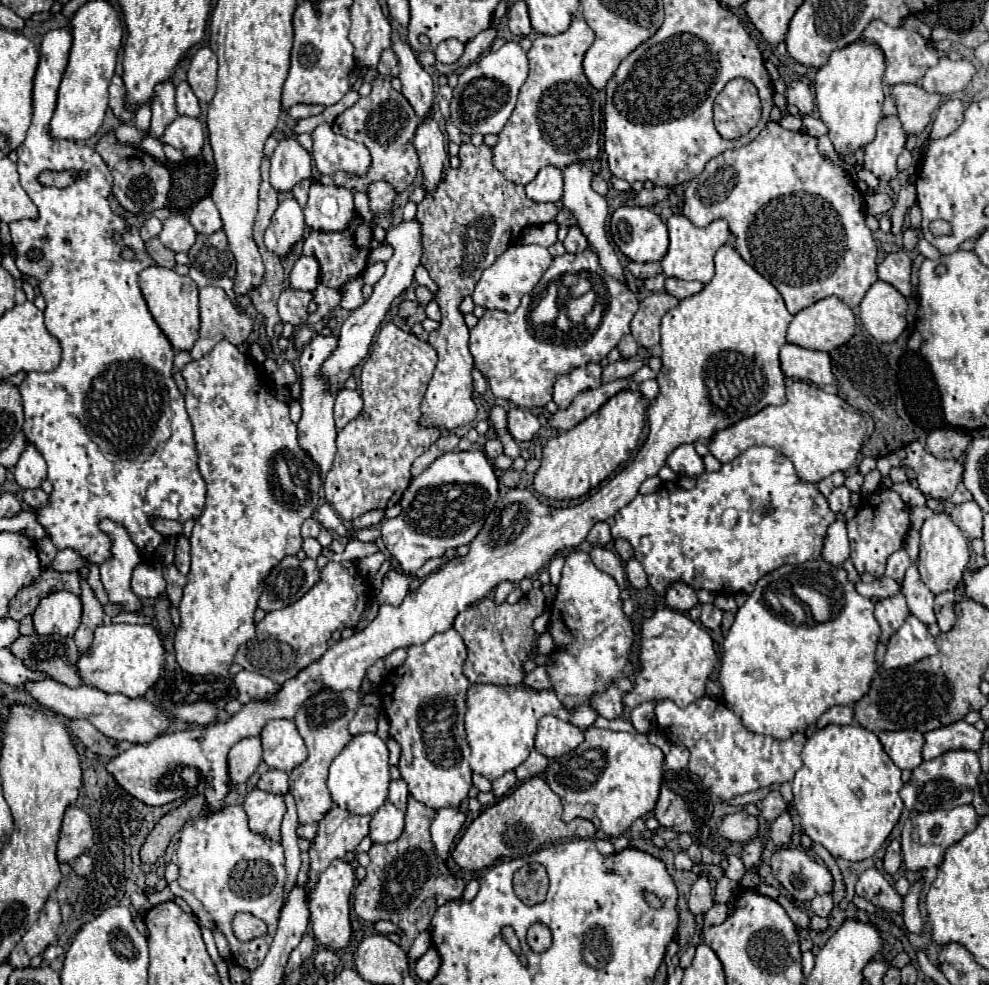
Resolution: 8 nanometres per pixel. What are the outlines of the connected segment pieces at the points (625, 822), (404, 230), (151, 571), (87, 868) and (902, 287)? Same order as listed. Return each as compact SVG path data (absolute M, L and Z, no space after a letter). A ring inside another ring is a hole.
M588 728L584 732L584 742L576 750L550 760L544 772L544 780L548 782L552 792L560 796L564 804L564 814L562 814L564 822L570 822L574 818L584 818L590 820L598 830L614 838L624 834L636 818L644 818L654 810L662 782L662 762L664 762L662 750L650 744L644 734Z
M412 218L408 222L400 222L398 226L388 230L386 244L390 244L394 248L394 256L386 264L386 274L378 280L378 284L374 286L374 292L366 300L366 304L360 306L358 310L350 312L350 316L346 318L346 322L342 324L342 328L338 332L336 350L324 360L324 364L320 368L320 376L326 382L326 390L334 396L344 388L346 380L352 378L352 370L368 356L372 338L374 338L376 330L380 328L392 300L414 284L414 270L420 264L420 256L422 256L422 224L418 222L418 218Z
M140 562L132 572L132 592L138 598L156 598L166 590L162 568L158 564Z
M82 854L82 856L78 856L78 858L74 860L72 868L76 870L78 876L88 876L88 874L92 872L92 858L90 858L88 854Z
M900 250L900 252L890 252L880 264L878 264L878 278L892 284L902 296L910 296L912 294L912 286L910 286L910 266L912 260L910 256Z

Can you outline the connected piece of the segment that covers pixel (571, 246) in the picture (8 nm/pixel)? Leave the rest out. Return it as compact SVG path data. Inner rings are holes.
M576 224L570 226L568 236L564 240L564 248L566 248L566 252L574 252L574 254L588 248L588 240L586 240L586 236L582 234L582 230Z

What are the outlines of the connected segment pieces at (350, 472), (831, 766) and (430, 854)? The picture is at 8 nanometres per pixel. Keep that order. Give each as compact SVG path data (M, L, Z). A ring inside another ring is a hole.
M392 322L380 328L376 344L370 356L366 358L362 366L362 376L360 376L360 394L364 398L364 410L356 420L348 422L348 426L344 426L338 432L338 440L336 440L338 452L334 458L334 466L324 478L326 500L330 502L330 506L336 510L336 514L342 520L354 520L370 510L376 510L376 508L386 510L398 504L404 490L408 488L412 480L410 476L412 462L440 438L440 430L432 430L420 424L422 420L420 404L422 404L426 386L432 378L432 372L436 368L436 362L438 362L436 350L430 344L420 342L414 334L404 332Z
M860 724L824 726L806 740L806 746L802 750L802 762L804 766L796 772L792 780L794 806L800 816L802 830L812 838L814 844L824 846L834 858L858 862L874 856L874 852L886 842L888 834L900 820L900 812L904 808L898 794L902 788L900 770L884 752L878 736L862 728Z
M410 796L406 828L402 836L390 844L372 844L368 850L368 876L354 890L356 914L368 922L394 922L402 930L402 948L410 948L414 938L428 928L428 922L440 902L448 902L448 898L460 898L466 886L462 878L454 878L430 840L430 824L434 816L436 812L432 808L426 808Z

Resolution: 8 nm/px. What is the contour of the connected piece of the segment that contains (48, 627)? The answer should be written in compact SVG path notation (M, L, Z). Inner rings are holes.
M52 592L40 598L32 618L38 634L74 636L80 626L82 602L72 592Z

